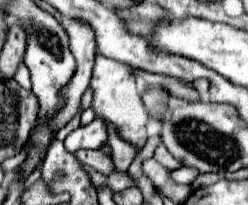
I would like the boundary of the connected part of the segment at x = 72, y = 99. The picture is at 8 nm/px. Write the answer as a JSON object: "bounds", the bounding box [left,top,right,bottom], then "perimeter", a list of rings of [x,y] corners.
{"bounds":[21,19,97,179],"perimeter":[[[67,19],[65,21],[65,31],[69,35],[69,47],[71,47],[71,53],[75,55],[77,59],[77,71],[69,83],[69,87],[65,87],[63,95],[65,95],[65,107],[61,111],[57,111],[57,115],[53,117],[53,123],[49,123],[49,127],[39,127],[39,131],[35,133],[35,139],[37,139],[37,147],[33,147],[33,151],[29,151],[29,157],[27,161],[21,165],[21,175],[23,179],[33,171],[33,167],[37,167],[39,163],[39,157],[41,157],[41,151],[49,145],[51,141],[51,133],[65,127],[67,121],[77,113],[79,109],[79,101],[81,101],[81,95],[85,93],[85,89],[89,87],[89,79],[91,79],[91,71],[93,71],[93,65],[95,65],[95,55],[97,55],[97,43],[95,43],[95,33],[93,33],[93,27],[85,21],[79,21],[79,19]]]}

